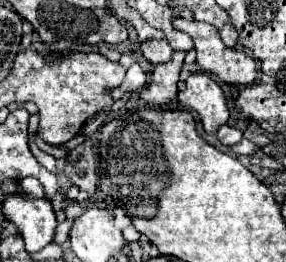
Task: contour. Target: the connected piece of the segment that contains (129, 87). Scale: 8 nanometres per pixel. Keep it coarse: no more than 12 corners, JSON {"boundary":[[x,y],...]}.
{"boundary":[[139,64],[127,70],[117,96],[139,92],[147,76]]}

